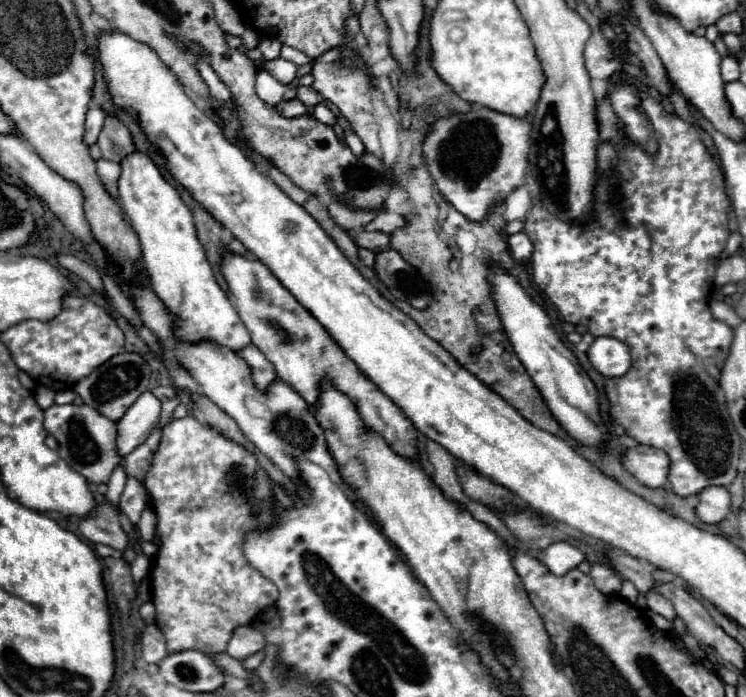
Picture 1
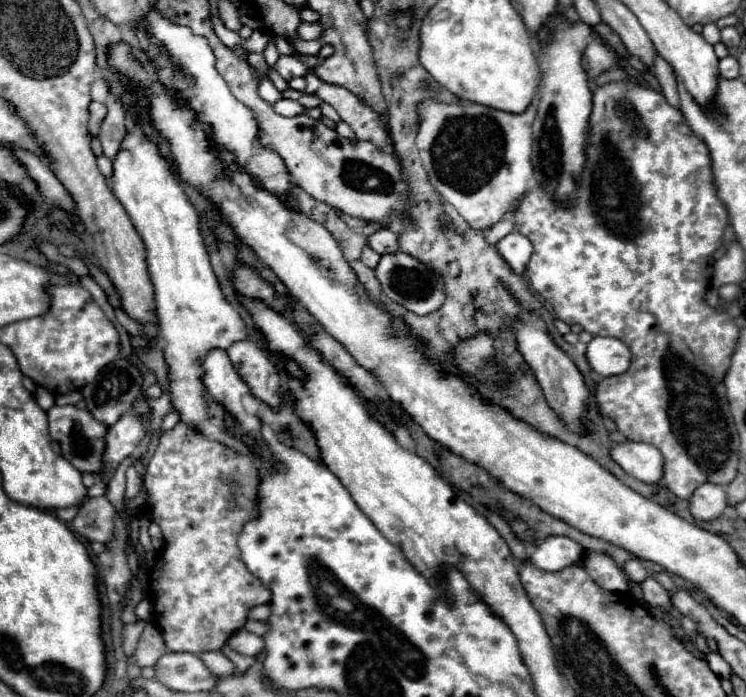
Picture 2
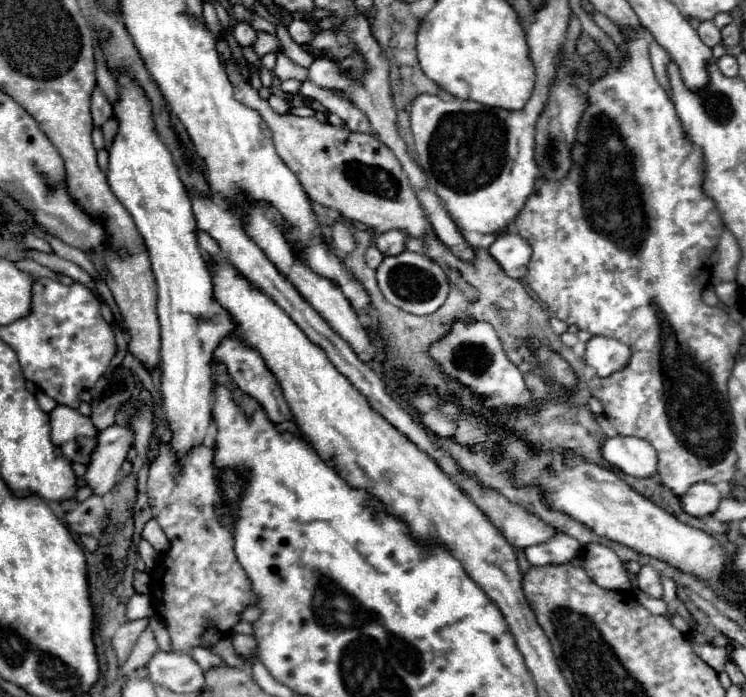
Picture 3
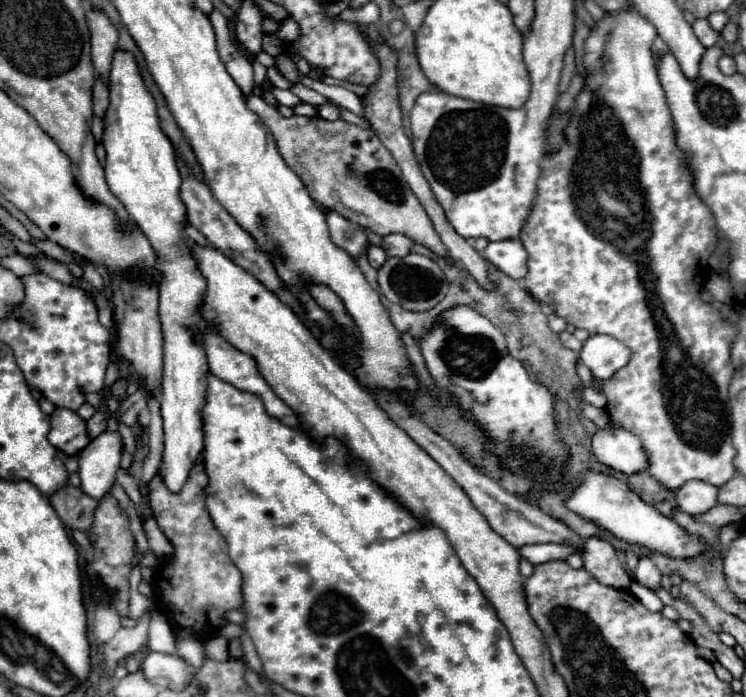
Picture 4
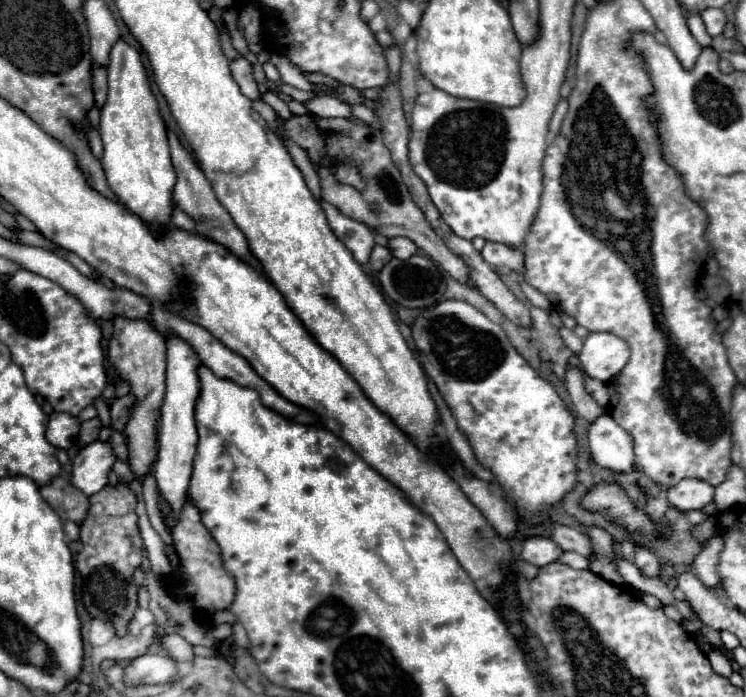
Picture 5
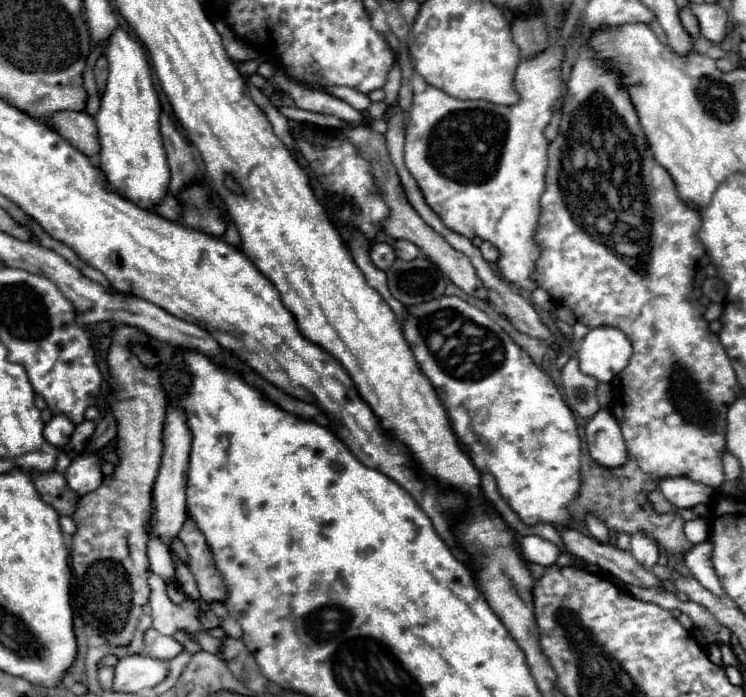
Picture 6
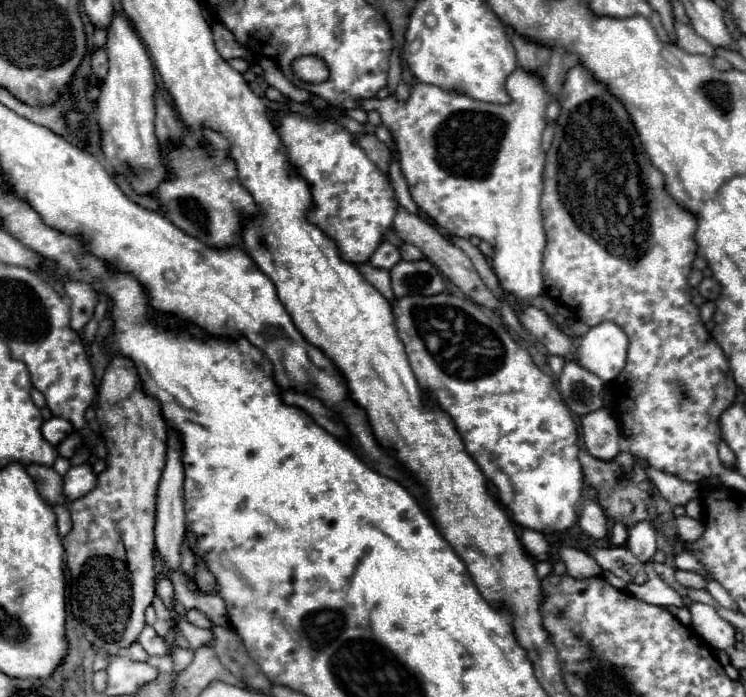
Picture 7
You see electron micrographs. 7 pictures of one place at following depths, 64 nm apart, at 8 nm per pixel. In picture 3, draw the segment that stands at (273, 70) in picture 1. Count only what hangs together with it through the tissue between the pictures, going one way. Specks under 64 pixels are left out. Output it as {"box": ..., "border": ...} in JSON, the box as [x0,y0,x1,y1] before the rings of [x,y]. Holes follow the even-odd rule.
{"box":[274,52,308,82],"border":[[[278,52],[278,62],[274,66],[274,74],[280,78],[280,80],[288,80],[288,78],[296,78],[300,82],[304,82],[308,78],[308,70],[294,64],[284,52]]]}

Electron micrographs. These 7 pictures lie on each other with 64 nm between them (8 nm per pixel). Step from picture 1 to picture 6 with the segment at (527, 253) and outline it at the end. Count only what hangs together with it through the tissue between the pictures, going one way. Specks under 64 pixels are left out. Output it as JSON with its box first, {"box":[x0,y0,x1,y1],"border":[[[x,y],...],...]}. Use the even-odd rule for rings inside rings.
{"box":[480,242,500,264],"border":[[[482,242],[480,250],[482,250],[484,260],[488,260],[490,264],[496,264],[496,262],[500,260],[500,252],[498,252],[498,248],[496,248],[496,246],[492,246],[490,242]]]}

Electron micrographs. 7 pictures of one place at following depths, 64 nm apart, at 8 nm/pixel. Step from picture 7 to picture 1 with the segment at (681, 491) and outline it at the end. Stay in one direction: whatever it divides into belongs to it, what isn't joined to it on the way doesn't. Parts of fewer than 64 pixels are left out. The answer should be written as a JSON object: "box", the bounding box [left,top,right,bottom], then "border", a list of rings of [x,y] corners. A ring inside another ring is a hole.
{"box":[696,486,730,524],"border":[[[710,486],[698,494],[696,514],[706,524],[720,524],[730,512],[730,492],[724,486]]]}

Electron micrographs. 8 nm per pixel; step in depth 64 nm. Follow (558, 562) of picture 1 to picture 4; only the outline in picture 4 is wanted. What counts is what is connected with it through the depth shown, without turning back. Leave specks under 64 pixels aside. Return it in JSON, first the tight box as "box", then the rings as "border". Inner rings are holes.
{"box":[520,544,576,566],"border":[[[528,544],[520,548],[520,556],[532,562],[534,566],[552,562],[552,560],[566,560],[570,554],[574,554],[576,548],[572,544]]]}

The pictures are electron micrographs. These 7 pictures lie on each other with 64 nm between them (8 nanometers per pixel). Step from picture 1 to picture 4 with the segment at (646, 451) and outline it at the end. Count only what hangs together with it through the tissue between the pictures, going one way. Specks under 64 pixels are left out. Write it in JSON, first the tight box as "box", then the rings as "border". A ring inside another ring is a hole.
{"box":[592,428,648,476],"border":[[[618,428],[598,430],[594,434],[594,438],[592,438],[592,452],[594,452],[594,456],[602,464],[606,464],[606,466],[610,466],[616,472],[622,472],[626,476],[648,470],[648,452],[644,452],[644,446],[642,446],[640,438],[634,436],[634,434],[630,434],[630,432],[626,432],[626,430],[618,430]]]}

